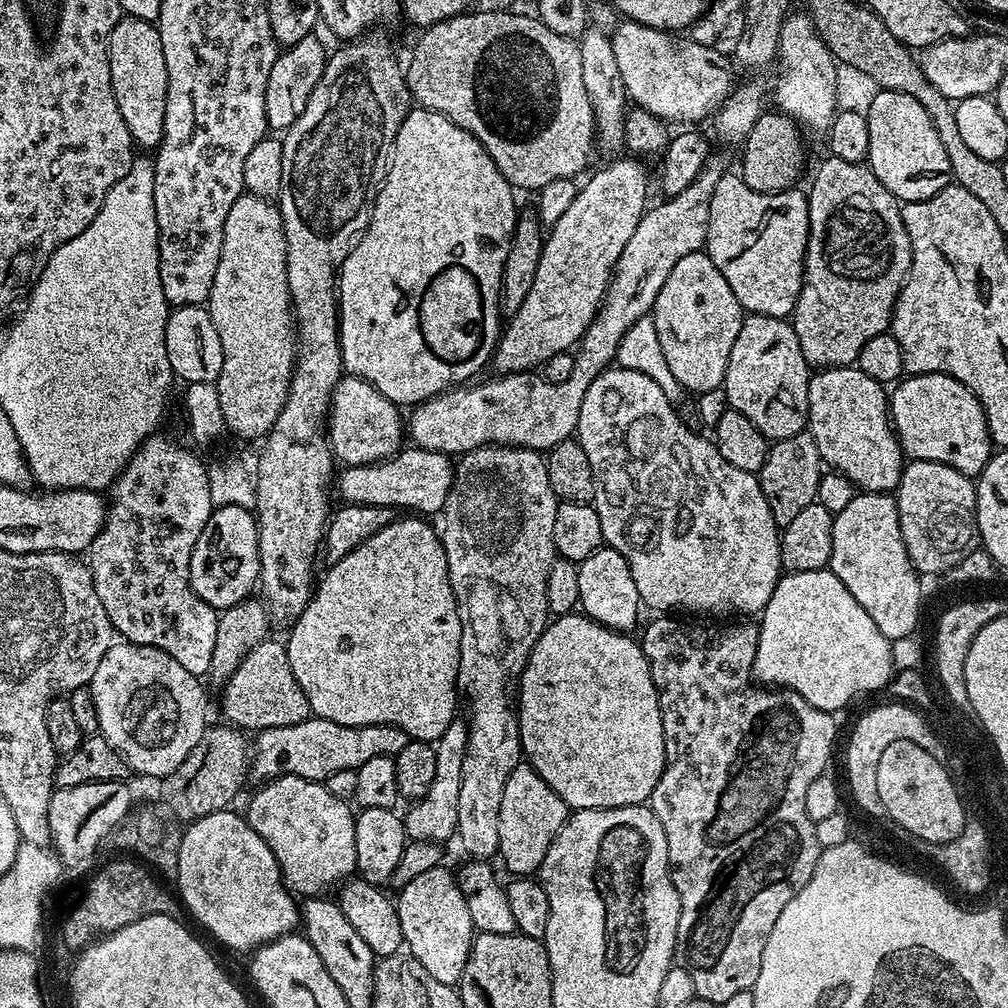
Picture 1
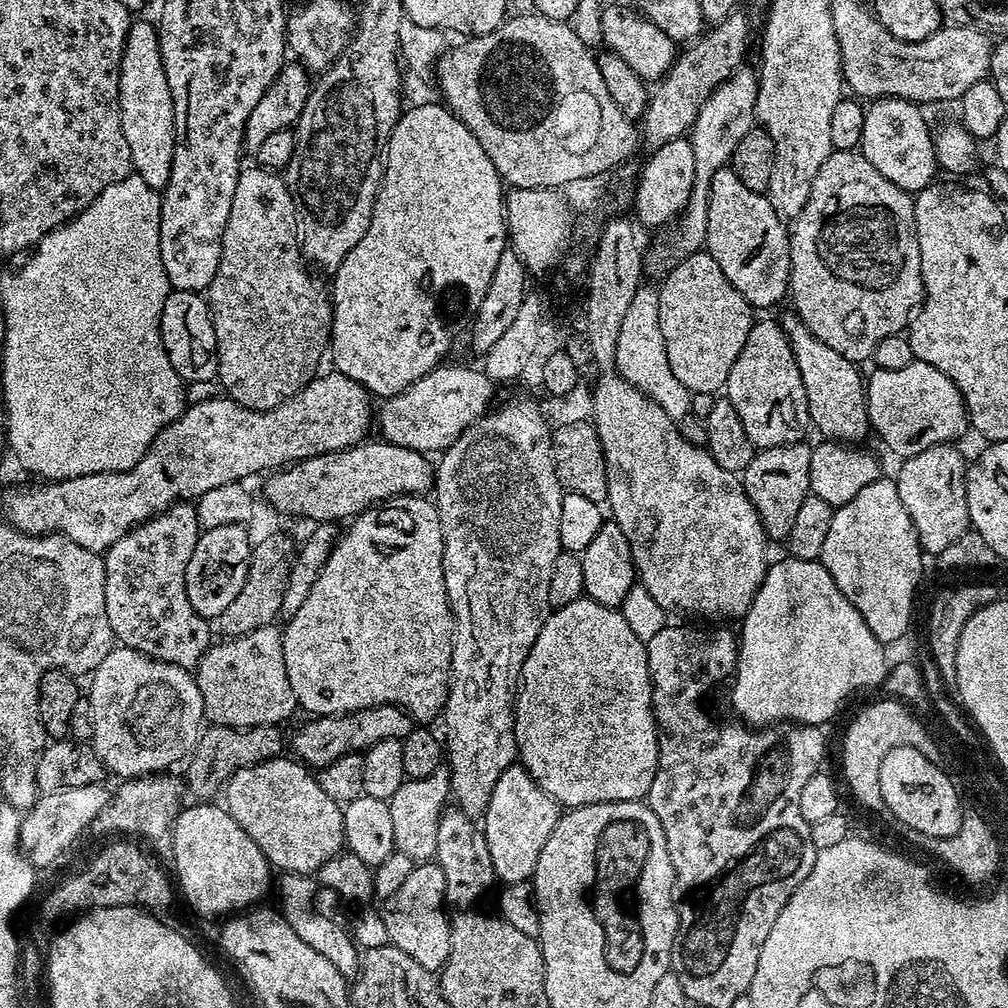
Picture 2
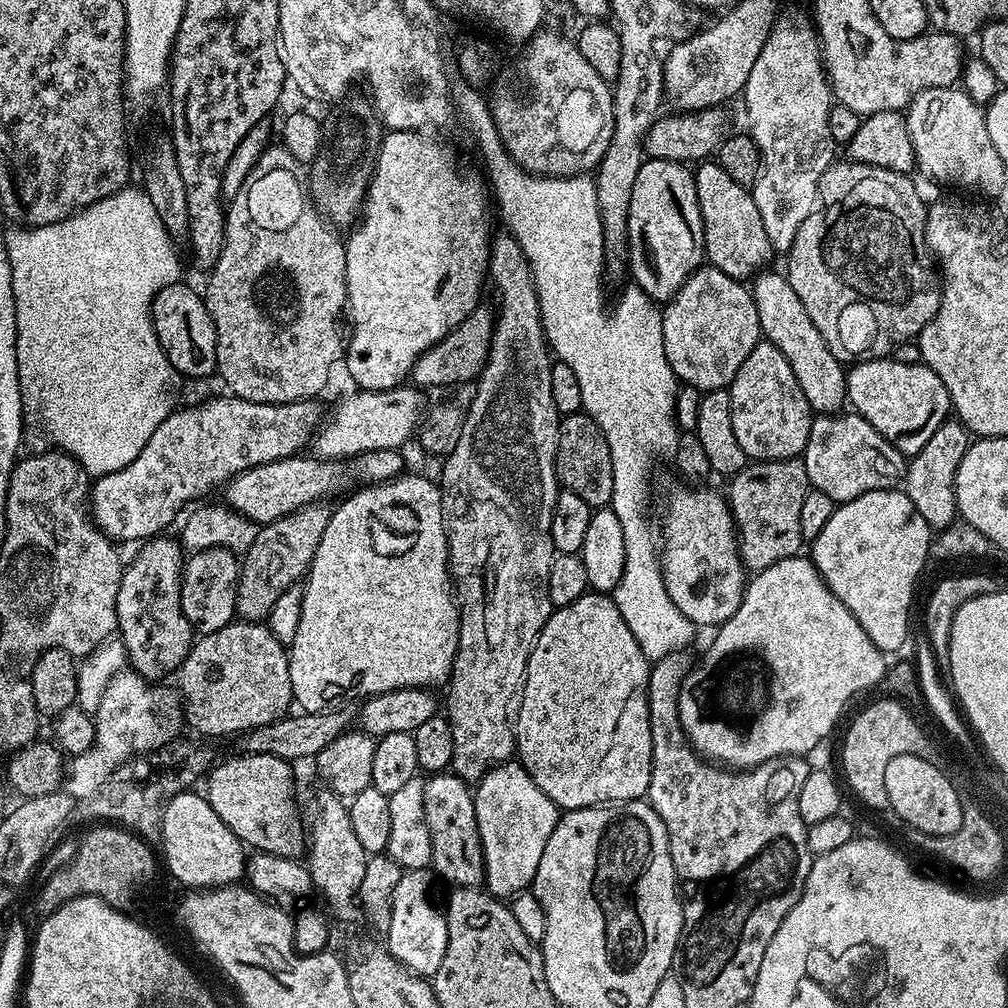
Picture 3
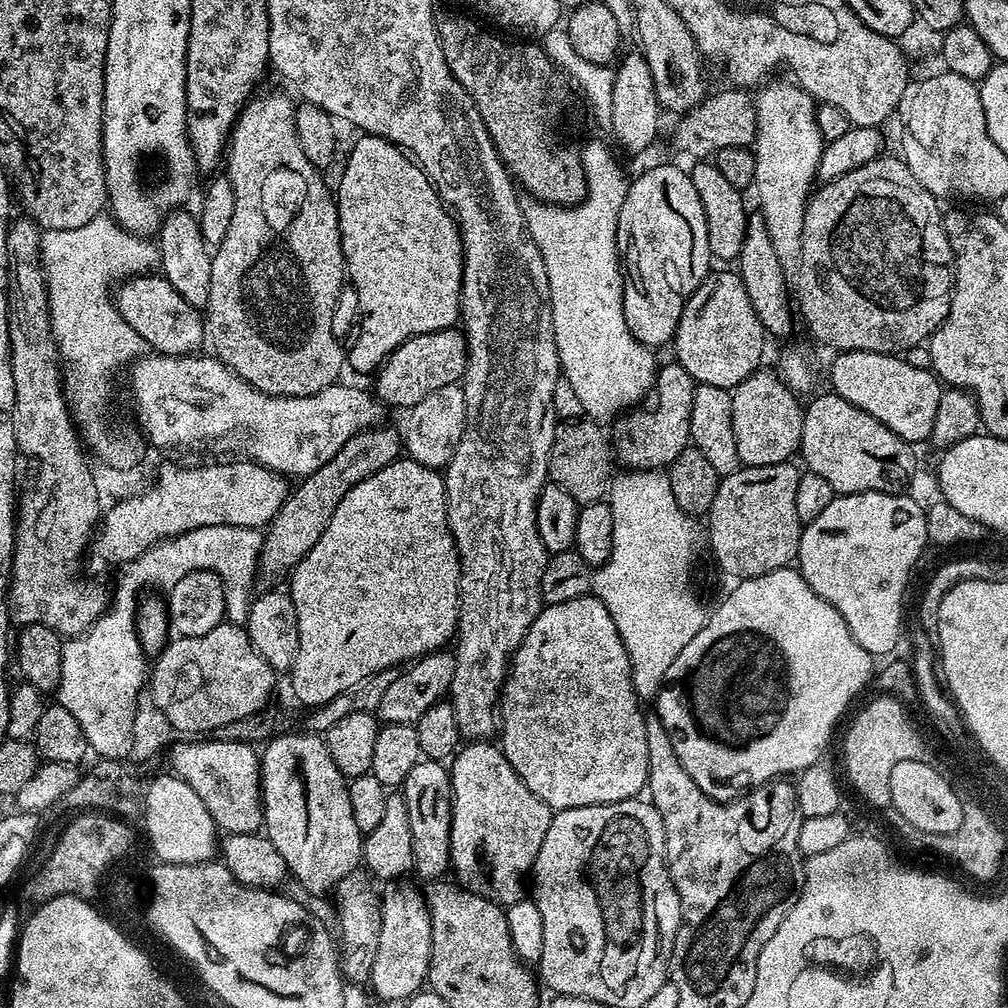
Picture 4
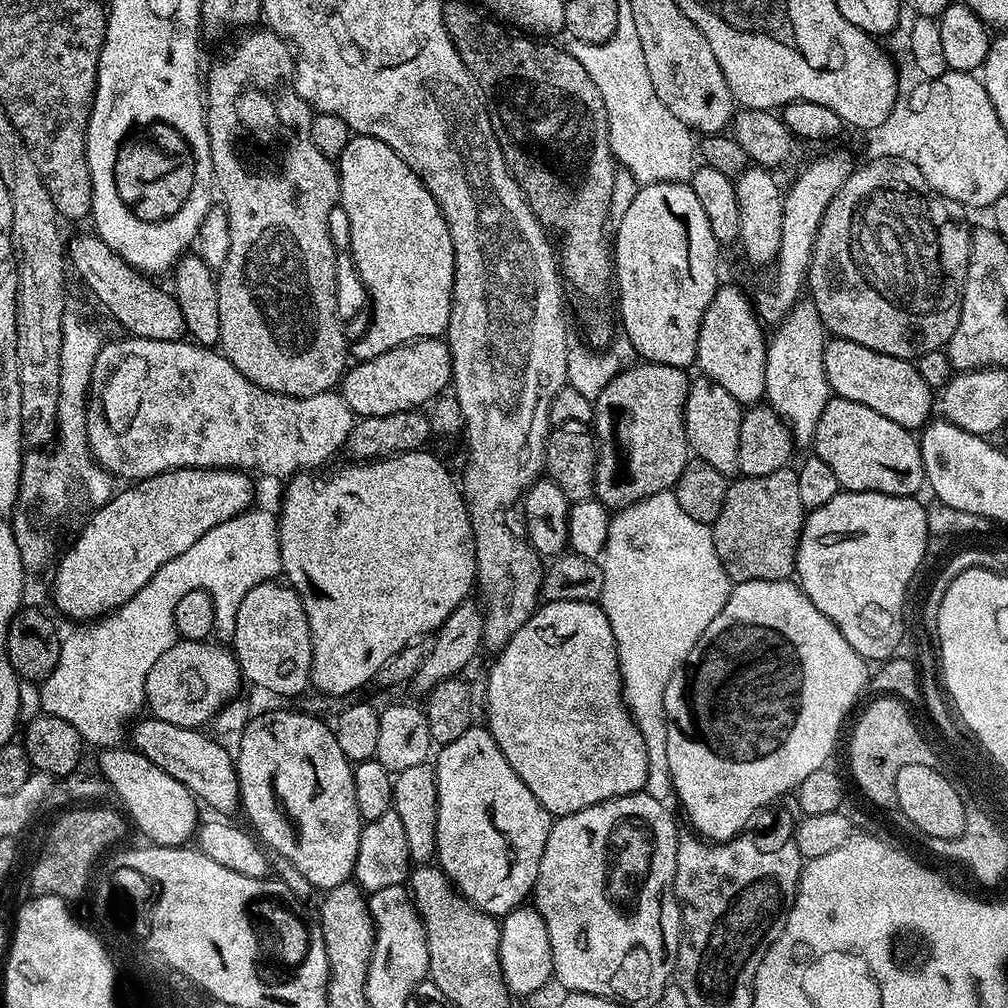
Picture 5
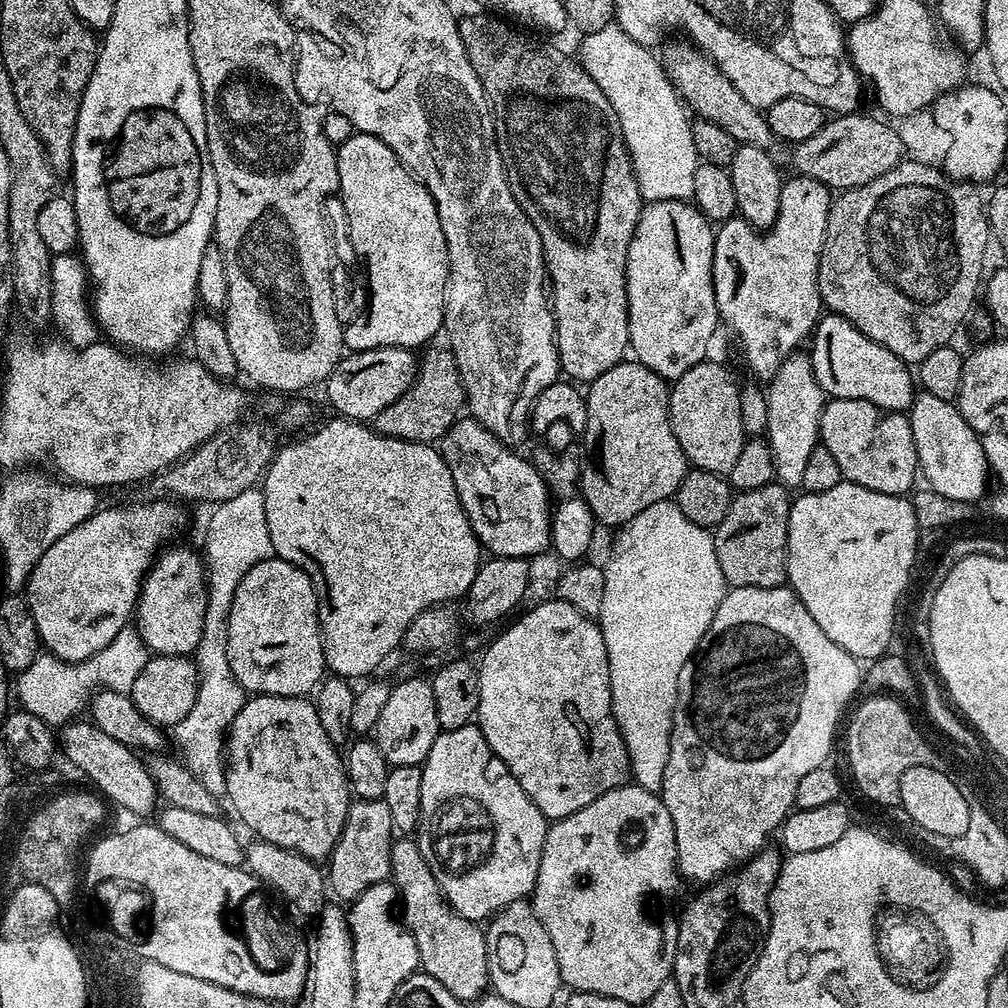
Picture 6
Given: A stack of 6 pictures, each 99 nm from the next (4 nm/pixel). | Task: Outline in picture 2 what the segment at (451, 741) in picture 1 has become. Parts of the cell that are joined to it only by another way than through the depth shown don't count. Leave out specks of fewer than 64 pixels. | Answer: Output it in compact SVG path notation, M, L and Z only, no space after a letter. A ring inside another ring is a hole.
M441 766L426 778L417 780L405 779L397 792L389 798L390 818L394 825L394 842L396 851L410 854L410 858L417 862L428 862L436 855L438 846L438 826L440 817L446 811L452 790L452 777L447 767Z

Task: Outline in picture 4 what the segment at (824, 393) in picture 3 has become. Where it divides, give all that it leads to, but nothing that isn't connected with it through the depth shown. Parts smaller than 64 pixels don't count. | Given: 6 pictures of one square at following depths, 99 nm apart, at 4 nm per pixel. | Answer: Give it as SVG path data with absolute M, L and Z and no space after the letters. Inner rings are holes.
M760 214L749 215L744 245L738 257L738 271L746 286L746 294L750 294L754 314L758 314L758 322L762 322L765 333L769 337L790 335L792 332L792 312L794 316L793 301L792 304L788 301L790 285L783 276L777 251L771 245L766 222Z

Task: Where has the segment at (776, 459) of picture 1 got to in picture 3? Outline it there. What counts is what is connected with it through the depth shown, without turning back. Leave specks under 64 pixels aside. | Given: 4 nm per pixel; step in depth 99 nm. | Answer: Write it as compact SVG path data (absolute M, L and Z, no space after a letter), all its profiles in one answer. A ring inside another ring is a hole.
M803 459L749 463L727 481L726 499L736 523L740 561L753 573L797 555L806 541L802 534L802 498L810 490Z

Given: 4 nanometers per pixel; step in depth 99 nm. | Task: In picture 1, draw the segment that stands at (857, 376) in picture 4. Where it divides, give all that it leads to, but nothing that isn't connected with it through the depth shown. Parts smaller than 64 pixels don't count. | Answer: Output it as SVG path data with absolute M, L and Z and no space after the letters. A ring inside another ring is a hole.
M941 372L905 375L891 389L890 415L896 437L900 440L900 449L908 460L925 460L926 462L942 462L946 466L954 466L962 474L973 478L979 477L980 471L988 465L988 459L994 454L992 436L988 433L988 419L978 402L978 398L962 382L953 376Z

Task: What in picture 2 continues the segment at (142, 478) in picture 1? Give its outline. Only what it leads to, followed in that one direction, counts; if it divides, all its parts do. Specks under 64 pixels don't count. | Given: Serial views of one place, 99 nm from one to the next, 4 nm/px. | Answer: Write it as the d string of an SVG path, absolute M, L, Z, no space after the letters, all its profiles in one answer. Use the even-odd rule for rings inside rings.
M181 502L179 504L172 504L165 512L157 512L151 520L147 520L145 524L140 524L134 530L127 532L118 542L111 544L107 552L103 553L104 569L106 570L106 618L110 618L113 637L123 647L133 648L150 658L161 660L167 664L177 664L179 668L192 670L200 663L200 659L203 658L204 653L208 651L213 643L214 637L212 637L211 630L208 629L209 621L202 614L198 614L198 610L194 610L194 606L190 606L190 598L186 598L186 566L194 554L194 546L198 542L201 531L195 503Z

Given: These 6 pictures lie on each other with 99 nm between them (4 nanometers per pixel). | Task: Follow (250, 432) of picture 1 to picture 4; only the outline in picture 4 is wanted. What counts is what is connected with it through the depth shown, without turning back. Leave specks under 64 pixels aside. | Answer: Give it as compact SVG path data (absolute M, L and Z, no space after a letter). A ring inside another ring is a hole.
M264 92L253 95L244 106L243 112L236 120L230 143L226 148L226 175L234 186L234 218L230 221L230 231L226 238L215 249L210 270L210 294L206 309L206 328L210 333L210 344L213 344L215 355L234 374L241 376L250 386L268 396L309 396L321 392L341 379L340 371L346 368L346 352L336 341L336 332L332 329L332 319L336 316L336 303L340 300L340 287L346 284L344 251L340 245L340 223L338 210L331 187L324 185L321 169L315 168L302 154L302 146L296 137L296 104L284 92Z

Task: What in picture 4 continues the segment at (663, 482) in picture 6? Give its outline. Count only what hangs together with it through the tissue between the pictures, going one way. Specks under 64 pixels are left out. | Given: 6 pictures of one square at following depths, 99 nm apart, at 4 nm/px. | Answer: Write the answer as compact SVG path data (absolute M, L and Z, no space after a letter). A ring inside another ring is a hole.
M669 362L661 363L656 373L656 383L654 385L654 397L656 401L652 404L652 413L649 414L644 406L637 406L627 414L615 417L614 423L610 428L610 439L614 449L614 456L617 461L624 463L623 467L628 470L644 470L648 464L648 444L660 456L673 458L684 448L689 447L692 435L690 434L690 412L694 410L694 390L697 382L680 364Z

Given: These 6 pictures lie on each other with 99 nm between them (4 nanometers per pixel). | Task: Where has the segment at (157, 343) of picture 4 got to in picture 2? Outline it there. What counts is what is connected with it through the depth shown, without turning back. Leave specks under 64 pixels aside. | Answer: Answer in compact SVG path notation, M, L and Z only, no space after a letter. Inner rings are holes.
M169 291L162 306L160 333L162 346L166 346L166 354L170 358L170 366L178 370L178 374L185 382L217 379L218 358L214 322L208 309L208 301L201 293Z

